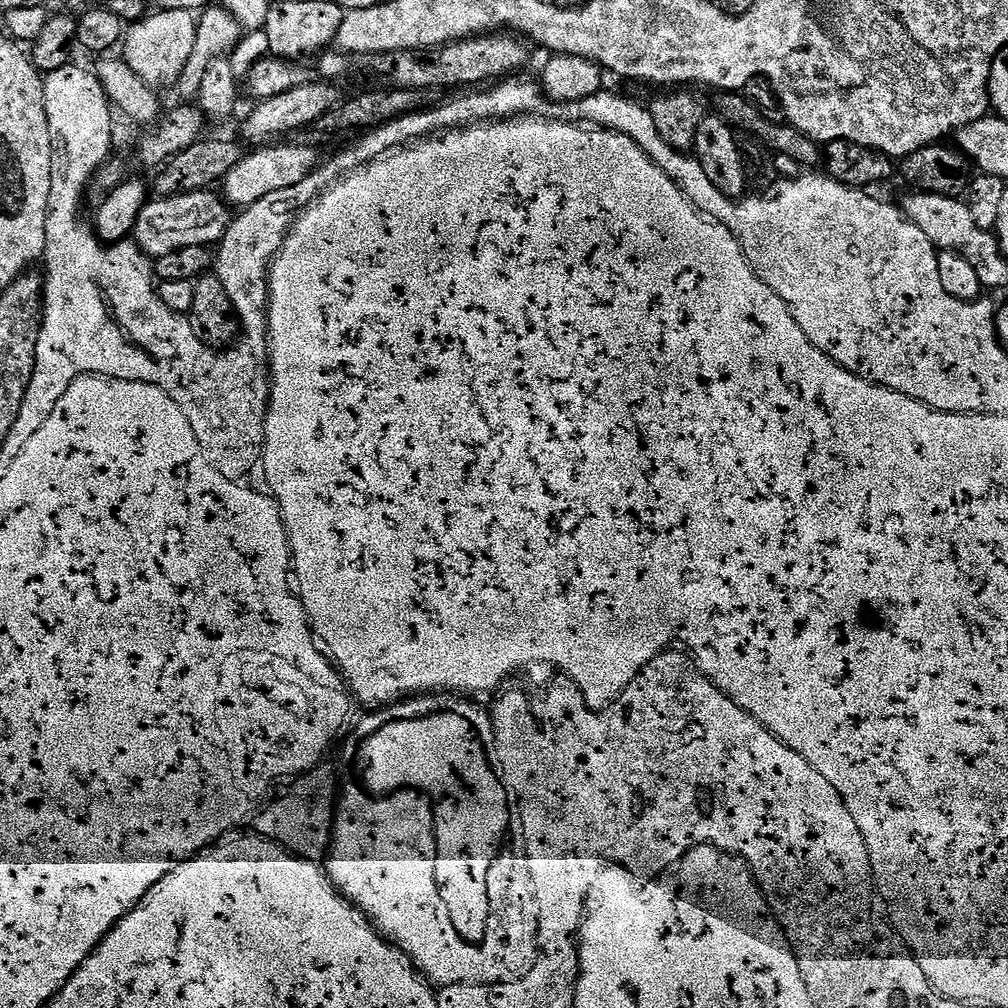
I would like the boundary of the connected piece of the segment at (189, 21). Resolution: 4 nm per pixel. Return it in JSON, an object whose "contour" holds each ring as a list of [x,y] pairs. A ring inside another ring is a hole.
{"contour":[[[164,9],[147,15],[127,27],[122,41],[122,58],[143,81],[153,88],[177,85],[182,70],[194,49],[197,34],[197,19],[188,11],[166,11]]]}

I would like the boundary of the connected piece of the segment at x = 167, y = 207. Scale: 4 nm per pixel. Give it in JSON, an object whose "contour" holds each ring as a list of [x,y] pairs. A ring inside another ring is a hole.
{"contour":[[[211,189],[183,192],[148,201],[133,231],[134,242],[154,260],[192,246],[217,245],[228,229],[232,214],[225,199]]]}

